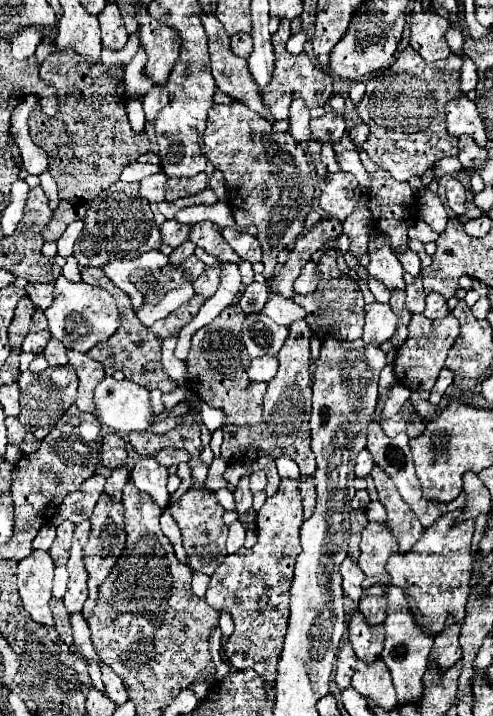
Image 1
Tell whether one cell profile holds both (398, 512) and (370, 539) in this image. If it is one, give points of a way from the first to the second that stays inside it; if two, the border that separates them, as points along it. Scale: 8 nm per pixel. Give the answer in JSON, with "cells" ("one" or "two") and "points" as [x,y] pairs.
{"cells":"two","points":[[386,524],[386,526],[388,526],[388,528],[390,529],[391,535],[396,539],[397,551]]}

